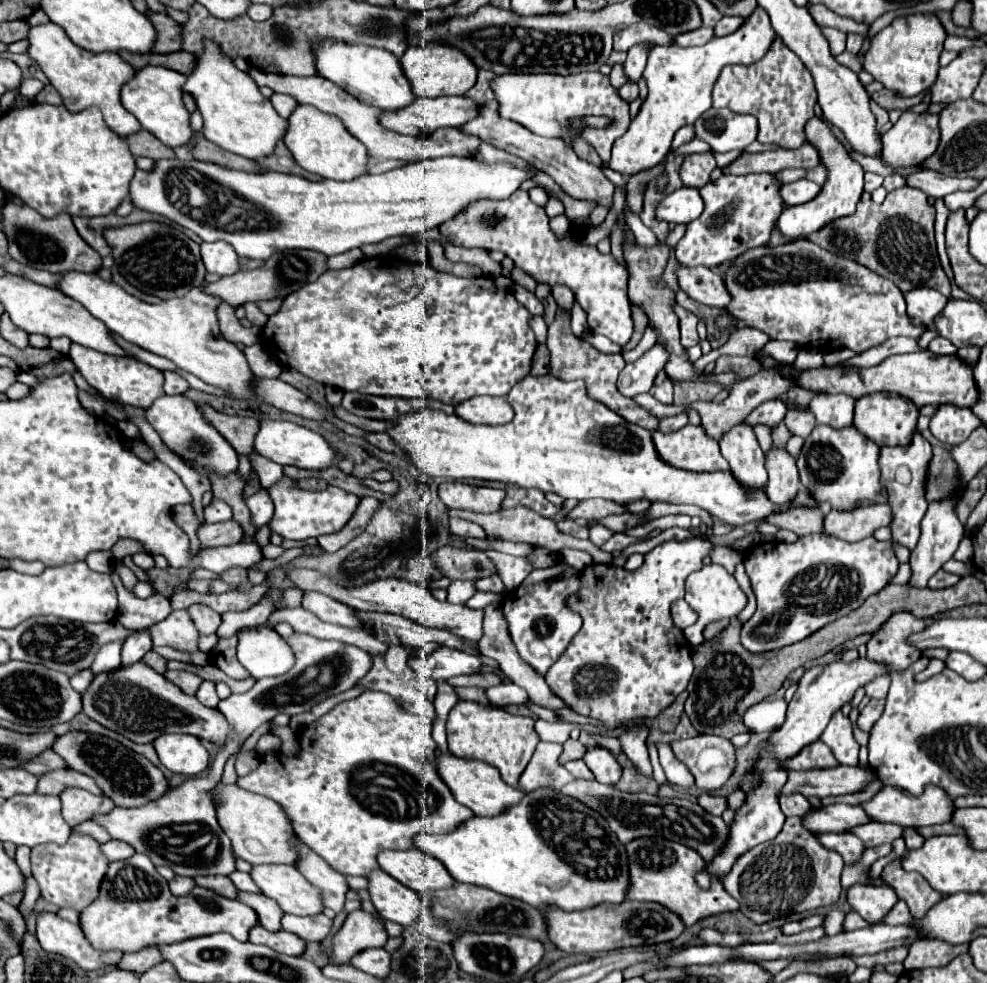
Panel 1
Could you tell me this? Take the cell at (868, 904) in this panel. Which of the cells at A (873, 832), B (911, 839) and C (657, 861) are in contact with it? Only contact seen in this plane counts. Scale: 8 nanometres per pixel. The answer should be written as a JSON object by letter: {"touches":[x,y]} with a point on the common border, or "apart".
{"A":"apart","B":"apart","C":"apart"}

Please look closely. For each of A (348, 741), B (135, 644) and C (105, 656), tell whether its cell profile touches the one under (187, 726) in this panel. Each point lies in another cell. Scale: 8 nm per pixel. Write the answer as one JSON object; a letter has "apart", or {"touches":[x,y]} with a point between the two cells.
{"A":"apart","B":{"touches":[132,663]},"C":{"touches":[107,671]}}

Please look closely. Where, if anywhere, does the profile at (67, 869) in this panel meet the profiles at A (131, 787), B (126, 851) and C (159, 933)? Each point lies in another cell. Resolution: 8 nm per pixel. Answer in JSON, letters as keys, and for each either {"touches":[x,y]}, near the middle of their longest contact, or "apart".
{"A":"apart","B":{"touches":[104,855]},"C":{"touches":[99,890]}}

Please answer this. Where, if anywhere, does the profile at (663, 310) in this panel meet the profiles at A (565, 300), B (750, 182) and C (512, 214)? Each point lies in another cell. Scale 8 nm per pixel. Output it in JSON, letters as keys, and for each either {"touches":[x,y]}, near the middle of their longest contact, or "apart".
{"A":"apart","B":{"touches":[679,238]},"C":{"touches":[626,285]}}

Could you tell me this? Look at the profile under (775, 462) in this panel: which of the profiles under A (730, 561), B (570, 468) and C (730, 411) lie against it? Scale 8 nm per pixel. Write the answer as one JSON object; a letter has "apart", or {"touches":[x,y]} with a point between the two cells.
{"A":"apart","B":{"touches":[770,501]},"C":"apart"}

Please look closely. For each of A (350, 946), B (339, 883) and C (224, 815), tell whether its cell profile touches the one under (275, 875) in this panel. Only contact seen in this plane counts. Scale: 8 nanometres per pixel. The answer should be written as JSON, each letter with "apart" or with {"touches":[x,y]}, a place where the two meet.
{"A":"apart","B":{"touches":[311,884]},"C":{"touches":[274,863]}}

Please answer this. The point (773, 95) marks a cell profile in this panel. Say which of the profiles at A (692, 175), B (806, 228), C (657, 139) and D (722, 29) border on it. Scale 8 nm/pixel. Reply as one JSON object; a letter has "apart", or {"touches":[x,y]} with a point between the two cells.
{"A":"apart","B":{"touches":[804,128]},"C":{"touches":[737,63]},"D":"apart"}

